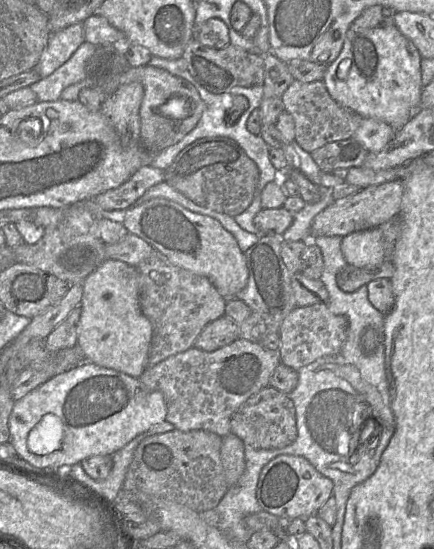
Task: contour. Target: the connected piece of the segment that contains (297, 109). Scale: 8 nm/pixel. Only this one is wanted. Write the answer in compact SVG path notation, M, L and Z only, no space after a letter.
M294 80L282 97L284 110L294 121L295 142L304 151L312 153L327 143L349 139L364 118L335 102L322 81L304 83Z

